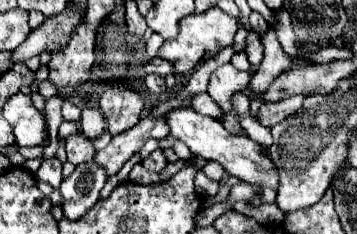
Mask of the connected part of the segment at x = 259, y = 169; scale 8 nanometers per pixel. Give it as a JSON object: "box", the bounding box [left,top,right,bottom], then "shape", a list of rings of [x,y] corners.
{"box":[167,106,277,190],"shape":[[[179,106],[167,112],[167,126],[169,126],[169,134],[179,138],[181,142],[185,142],[189,146],[189,150],[195,156],[207,158],[207,160],[215,160],[219,162],[231,176],[237,176],[239,180],[253,184],[253,186],[269,186],[273,190],[277,190],[277,170],[273,166],[273,162],[261,154],[261,148],[255,140],[251,140],[245,134],[231,134],[223,128],[223,124],[211,116],[203,116],[199,112],[195,112],[191,106]]]}

